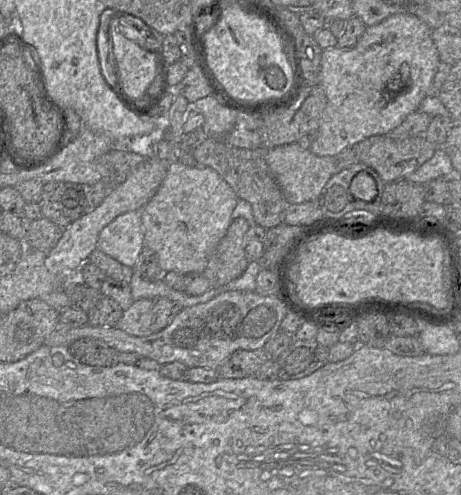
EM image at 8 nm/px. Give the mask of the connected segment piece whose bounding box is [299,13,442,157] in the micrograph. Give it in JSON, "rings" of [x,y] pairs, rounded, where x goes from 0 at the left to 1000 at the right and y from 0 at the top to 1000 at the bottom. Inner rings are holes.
{"rings":[[[855,28],[794,55],[764,99],[731,93],[703,99],[694,125],[694,174],[707,190],[709,214],[685,269],[670,283],[649,289],[664,289],[688,315],[720,317],[800,277],[844,273],[935,190],[937,166],[957,135],[937,59],[892,28]]]}

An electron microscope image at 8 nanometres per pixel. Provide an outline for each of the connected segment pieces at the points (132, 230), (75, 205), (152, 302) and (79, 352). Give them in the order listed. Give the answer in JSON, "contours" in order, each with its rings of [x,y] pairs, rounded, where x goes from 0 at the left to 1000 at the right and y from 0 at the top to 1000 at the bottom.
{"contours":[[[[304,426],[254,436],[219,465],[210,487],[210,503],[280,539],[295,535],[312,499]]],[[[156,368],[93,370],[82,406],[89,432],[132,461],[182,434],[182,374]]],[[[362,602],[295,606],[269,628],[252,659],[286,679],[332,677],[367,657],[395,624]]],[[[204,683],[165,687],[148,699],[148,709],[169,729],[195,739],[249,739],[258,733],[258,711]]]]}

